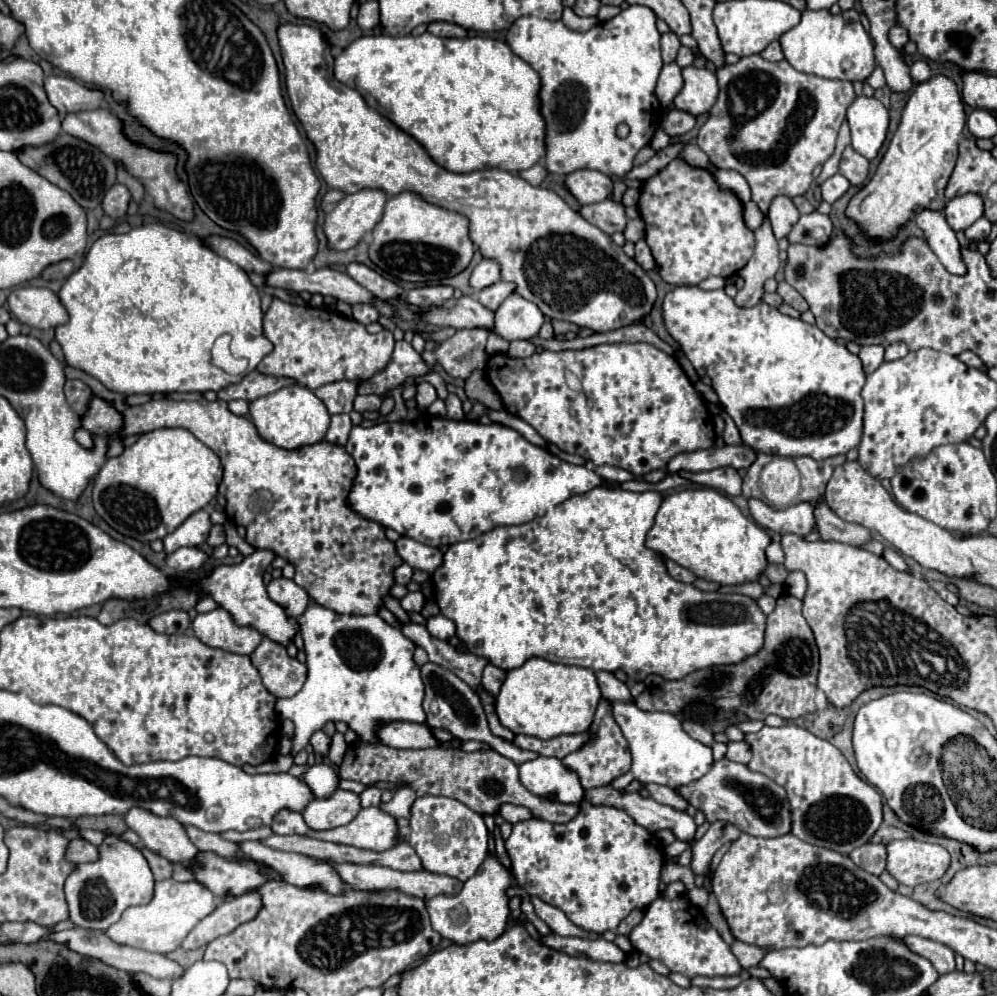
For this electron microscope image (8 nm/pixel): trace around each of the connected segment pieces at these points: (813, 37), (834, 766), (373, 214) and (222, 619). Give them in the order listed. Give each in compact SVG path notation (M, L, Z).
M825 9L801 13L799 25L785 31L779 37L785 59L801 73L813 73L825 79L845 79L845 81L865 81L875 67L873 41L861 25L859 13L855 9L841 11L833 15Z
M787 723L783 727L765 725L757 733L747 733L745 741L751 745L751 751L753 751L753 759L749 761L747 767L751 771L759 771L759 773L767 775L769 779L773 779L787 791L789 809L791 809L791 817L793 817L791 833L795 837L799 837L811 845L849 855L855 847L865 845L871 839L871 835L879 829L881 817L883 817L881 815L881 807L883 807L881 795L877 793L875 787L871 787L861 777L855 775L855 771L851 769L847 759L841 755L841 751L837 747L833 747L829 741L815 737L807 729L797 727L793 723Z
M361 189L339 201L323 223L329 249L347 251L355 247L381 221L385 201L387 193L379 189Z
M221 607L199 613L193 619L191 629L201 643L239 655L251 655L263 639L257 629L235 625L231 615Z

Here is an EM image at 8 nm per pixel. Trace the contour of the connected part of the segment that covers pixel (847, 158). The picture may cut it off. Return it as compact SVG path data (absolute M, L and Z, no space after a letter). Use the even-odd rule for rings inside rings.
M851 145L845 147L843 151L843 157L841 157L841 163L839 163L839 173L845 175L851 185L861 185L865 179L867 179L867 173L869 173L869 161L859 155Z

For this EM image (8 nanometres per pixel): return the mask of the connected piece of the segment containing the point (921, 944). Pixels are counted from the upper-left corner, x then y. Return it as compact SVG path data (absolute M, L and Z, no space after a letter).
M903 937L903 941L911 951L929 959L933 967L939 971L939 975L955 971L955 953L947 945L941 945L937 941L923 939L923 937Z

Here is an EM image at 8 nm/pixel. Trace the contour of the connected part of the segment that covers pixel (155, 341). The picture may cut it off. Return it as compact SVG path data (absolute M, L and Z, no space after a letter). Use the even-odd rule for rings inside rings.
M159 223L135 227L135 229L131 229L125 235L105 235L105 237L97 239L93 243L93 247L89 249L89 253L87 253L85 263L79 269L75 269L73 275L61 287L59 299L65 305L65 309L69 311L69 323L67 325L59 325L55 329L55 339L59 341L61 349L65 353L67 363L71 367L77 367L77 369L93 375L107 389L117 391L117 393L125 393L125 395L133 395L133 393L173 393L173 391L199 391L199 393L205 393L205 391L221 391L227 385L239 383L241 381L241 375L223 373L211 361L213 341L219 335L223 335L223 333L229 333L231 335L229 351L233 350L235 357L247 357L249 359L249 371L253 371L259 365L259 361L265 355L269 355L271 349L273 349L273 343L263 333L263 311L261 311L261 303L259 303L259 291L249 281L247 273L239 265L235 265L235 263L231 263L231 261L215 255L211 249L207 249L201 243L199 237L187 237L185 233L179 233L175 229L167 229L167 227L159 225Z

